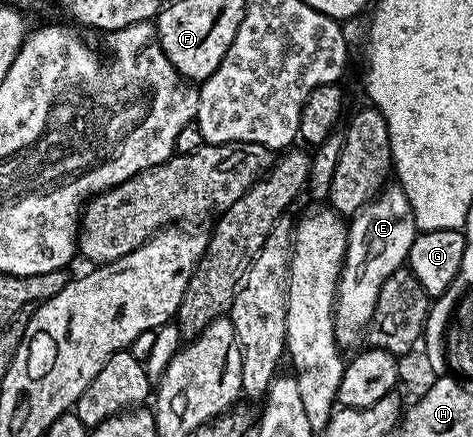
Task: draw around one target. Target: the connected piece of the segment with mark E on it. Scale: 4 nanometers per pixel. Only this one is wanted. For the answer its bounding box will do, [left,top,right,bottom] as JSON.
[334,180,419,348]

